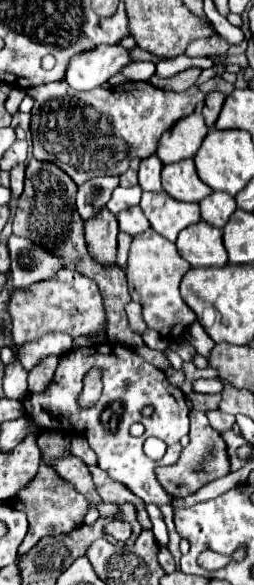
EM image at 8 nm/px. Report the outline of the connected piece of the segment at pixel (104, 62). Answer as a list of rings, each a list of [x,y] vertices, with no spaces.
[[[123,46],[95,48],[93,52],[85,52],[85,56],[73,56],[65,74],[65,82],[75,90],[93,90],[131,62],[133,58]]]

